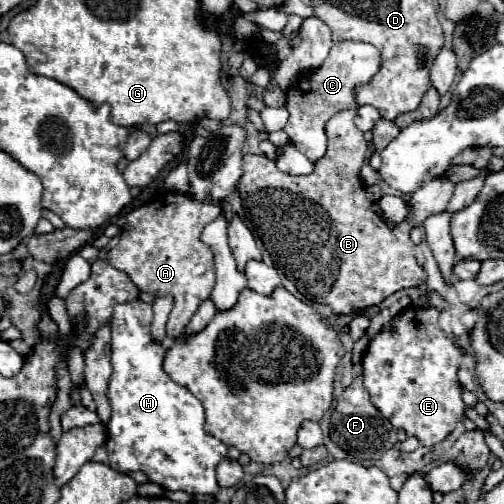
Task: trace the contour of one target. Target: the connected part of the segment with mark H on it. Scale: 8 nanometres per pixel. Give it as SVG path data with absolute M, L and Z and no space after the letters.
M142 300L114 306L110 320L110 364L114 372L108 384L112 416L106 424L110 466L120 472L140 470L150 482L164 490L212 496L220 490L216 482L216 466L226 458L228 446L204 432L204 408L200 400L170 380L162 370L166 350L152 340L150 322L152 306Z

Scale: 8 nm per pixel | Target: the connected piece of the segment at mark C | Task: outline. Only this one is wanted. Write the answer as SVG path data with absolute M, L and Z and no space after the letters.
M352 40L336 42L320 68L312 70L308 76L296 80L288 88L286 110L290 112L290 118L288 118L288 124L284 126L284 132L288 134L290 142L310 162L318 162L324 156L324 152L328 150L328 136L324 132L326 122L336 112L360 108L360 104L356 104L354 88L358 84L368 84L368 80L372 80L372 76L380 70L380 66L382 66L380 52L372 44L352 42Z

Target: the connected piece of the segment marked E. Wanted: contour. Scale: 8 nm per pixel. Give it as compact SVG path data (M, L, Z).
M434 306L402 310L390 320L384 330L374 334L362 358L364 386L370 392L372 404L384 418L390 420L396 430L404 430L406 436L418 438L420 446L436 446L444 442L456 430L456 424L462 422L462 418L466 416L462 384L458 380L464 348L438 326L438 316L440 310Z

